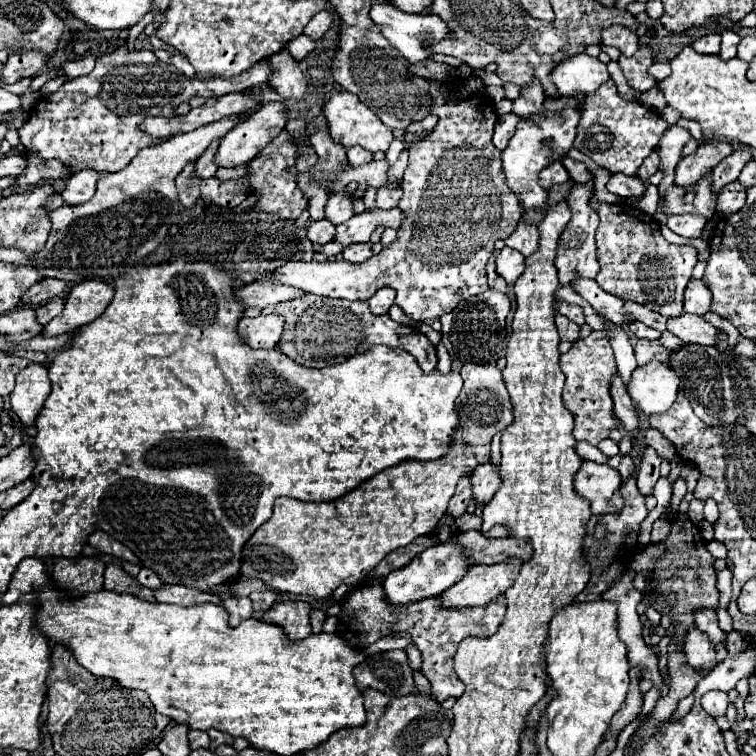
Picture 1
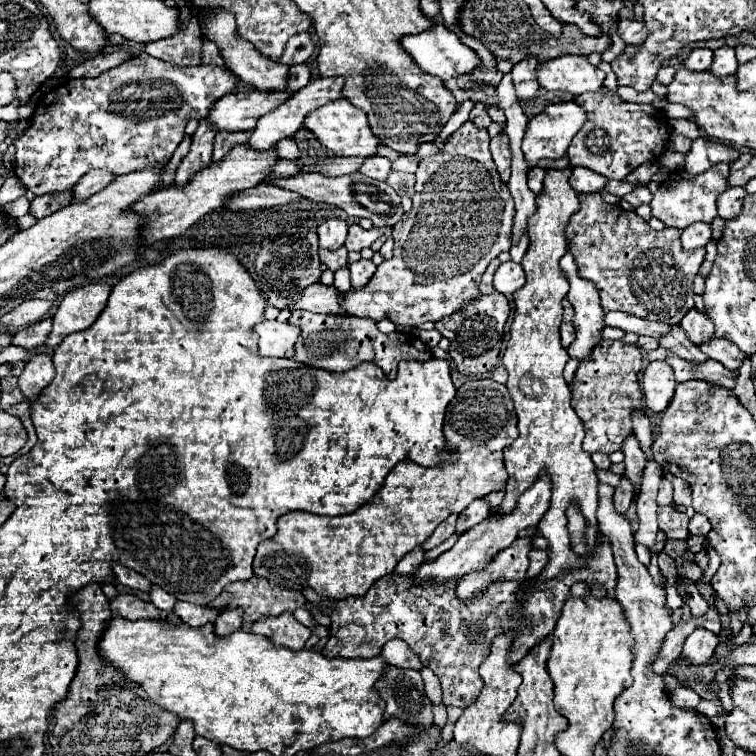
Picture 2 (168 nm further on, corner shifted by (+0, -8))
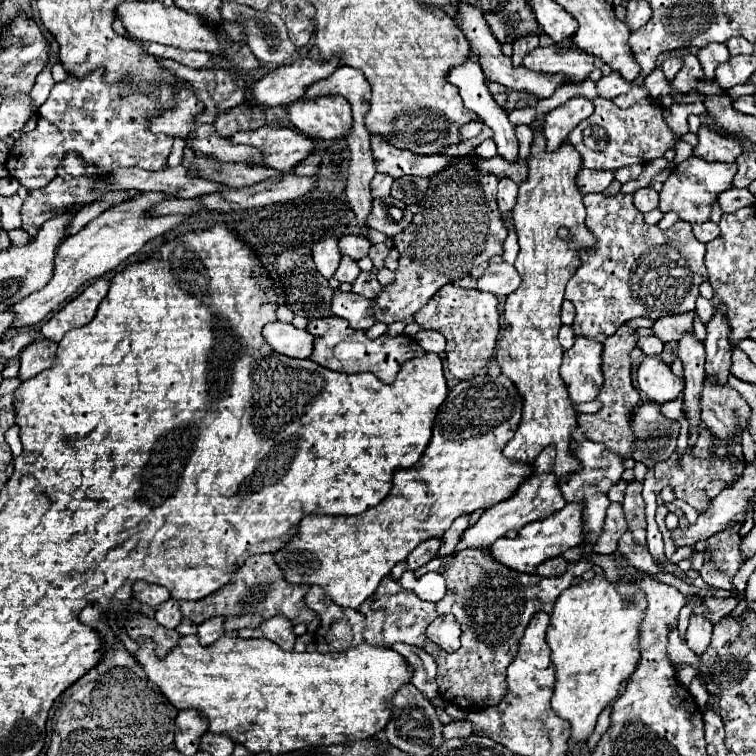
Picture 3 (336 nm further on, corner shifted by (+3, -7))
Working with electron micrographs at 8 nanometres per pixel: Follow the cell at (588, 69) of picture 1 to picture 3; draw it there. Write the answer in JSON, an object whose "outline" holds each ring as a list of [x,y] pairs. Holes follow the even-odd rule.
{"outline":[[[554,46],[528,52],[522,60],[528,70],[542,74],[564,74],[570,84],[584,82],[594,70],[594,58],[580,50],[558,50]]]}

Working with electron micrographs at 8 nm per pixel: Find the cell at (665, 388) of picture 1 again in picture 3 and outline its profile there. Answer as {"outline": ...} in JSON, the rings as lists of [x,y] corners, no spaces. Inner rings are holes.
{"outline":[[[646,356],[636,372],[640,392],[656,402],[664,404],[674,400],[682,392],[682,380],[670,372],[670,366],[664,364],[658,356]]]}

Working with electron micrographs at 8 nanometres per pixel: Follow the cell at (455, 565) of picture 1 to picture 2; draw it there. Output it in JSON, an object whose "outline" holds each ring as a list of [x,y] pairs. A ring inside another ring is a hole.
{"outline":[[[541,471],[537,483],[533,483],[533,487],[529,487],[519,499],[517,499],[517,507],[503,515],[503,513],[493,513],[491,517],[487,517],[485,521],[477,523],[475,527],[471,527],[469,531],[465,531],[457,543],[453,545],[453,549],[445,551],[441,557],[437,557],[435,561],[431,563],[425,563],[417,569],[415,573],[415,583],[425,583],[429,579],[435,579],[435,581],[449,581],[449,579],[461,579],[465,577],[469,571],[473,569],[481,569],[485,567],[493,555],[497,555],[499,551],[503,551],[505,547],[509,547],[517,535],[523,531],[523,529],[529,529],[529,527],[535,527],[539,521],[541,521],[541,515],[545,515],[545,511],[549,509],[549,495],[551,495],[551,487],[549,487],[549,475],[545,471]]]}

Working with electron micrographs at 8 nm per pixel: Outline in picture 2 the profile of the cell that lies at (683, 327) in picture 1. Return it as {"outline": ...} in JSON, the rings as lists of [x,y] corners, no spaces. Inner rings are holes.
{"outline":[[[711,339],[709,343],[705,343],[705,347],[701,351],[705,351],[705,355],[709,355],[709,359],[723,363],[729,371],[737,371],[741,367],[741,363],[745,359],[749,359],[747,353],[737,349],[727,339]]]}

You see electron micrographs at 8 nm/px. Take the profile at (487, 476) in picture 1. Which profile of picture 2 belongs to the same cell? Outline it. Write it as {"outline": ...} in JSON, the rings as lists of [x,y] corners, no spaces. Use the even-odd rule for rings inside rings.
{"outline":[[[477,499],[477,501],[473,501],[473,503],[459,515],[455,533],[457,533],[457,535],[465,533],[467,529],[471,529],[475,523],[483,521],[483,519],[489,517],[489,515],[491,515],[491,507],[485,503],[485,499]]]}

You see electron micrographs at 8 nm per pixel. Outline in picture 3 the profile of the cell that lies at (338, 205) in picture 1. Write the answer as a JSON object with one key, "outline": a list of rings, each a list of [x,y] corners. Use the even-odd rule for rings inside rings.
{"outline":[[[330,236],[330,238],[324,238],[320,242],[316,242],[312,246],[312,258],[314,258],[314,264],[318,268],[318,272],[324,276],[324,278],[332,278],[336,268],[338,268],[338,262],[340,262],[340,250],[338,250],[338,238],[336,236]]]}

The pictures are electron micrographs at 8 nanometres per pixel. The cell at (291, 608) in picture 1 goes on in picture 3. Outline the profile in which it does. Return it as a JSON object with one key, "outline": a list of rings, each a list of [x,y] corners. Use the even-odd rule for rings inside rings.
{"outline":[[[276,614],[270,620],[266,620],[258,628],[240,630],[238,636],[240,638],[268,638],[268,640],[276,642],[282,650],[292,650],[294,642],[296,642],[296,634],[294,634],[292,622],[286,622],[286,618],[282,618],[280,614]]]}

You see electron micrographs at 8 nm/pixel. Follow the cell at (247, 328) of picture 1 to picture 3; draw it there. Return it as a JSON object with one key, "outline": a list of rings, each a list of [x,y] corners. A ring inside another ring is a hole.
{"outline":[[[270,322],[262,328],[262,336],[278,354],[284,354],[290,358],[310,358],[312,354],[310,332],[300,330],[294,324]]]}

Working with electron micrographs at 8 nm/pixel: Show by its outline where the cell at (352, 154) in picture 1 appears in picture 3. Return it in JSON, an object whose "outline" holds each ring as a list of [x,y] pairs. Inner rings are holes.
{"outline":[[[374,174],[372,182],[370,182],[370,188],[372,188],[372,196],[374,198],[384,198],[390,194],[390,186],[392,186],[394,178],[390,178],[390,174]]]}

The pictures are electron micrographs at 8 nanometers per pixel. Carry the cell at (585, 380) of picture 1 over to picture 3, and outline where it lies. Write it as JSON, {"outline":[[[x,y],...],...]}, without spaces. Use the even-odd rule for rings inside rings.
{"outline":[[[620,326],[616,330],[616,334],[612,334],[610,338],[606,338],[604,342],[604,352],[602,352],[602,374],[604,374],[604,384],[596,396],[596,400],[602,402],[602,408],[596,414],[578,414],[578,424],[584,430],[586,436],[590,436],[592,442],[600,442],[604,444],[610,452],[618,454],[618,456],[632,456],[634,448],[636,448],[636,438],[632,432],[632,412],[638,404],[642,404],[638,392],[632,386],[632,360],[630,360],[630,352],[636,348],[636,338],[634,338],[634,330],[628,326]]]}

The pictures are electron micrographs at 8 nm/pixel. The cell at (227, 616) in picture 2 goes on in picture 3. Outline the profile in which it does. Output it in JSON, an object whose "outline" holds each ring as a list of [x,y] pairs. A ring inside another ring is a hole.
{"outline":[[[210,618],[198,626],[198,638],[202,646],[210,646],[220,636],[224,636],[224,622],[222,618]]]}

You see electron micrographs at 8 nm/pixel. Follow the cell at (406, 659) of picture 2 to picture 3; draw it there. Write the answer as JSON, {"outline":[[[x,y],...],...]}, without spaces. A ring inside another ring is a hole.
{"outline":[[[392,644],[392,650],[404,656],[408,666],[412,668],[412,678],[410,682],[426,696],[426,698],[436,698],[438,696],[438,686],[436,686],[436,662],[432,660],[430,654],[426,654],[422,648],[410,646],[410,644]]]}

